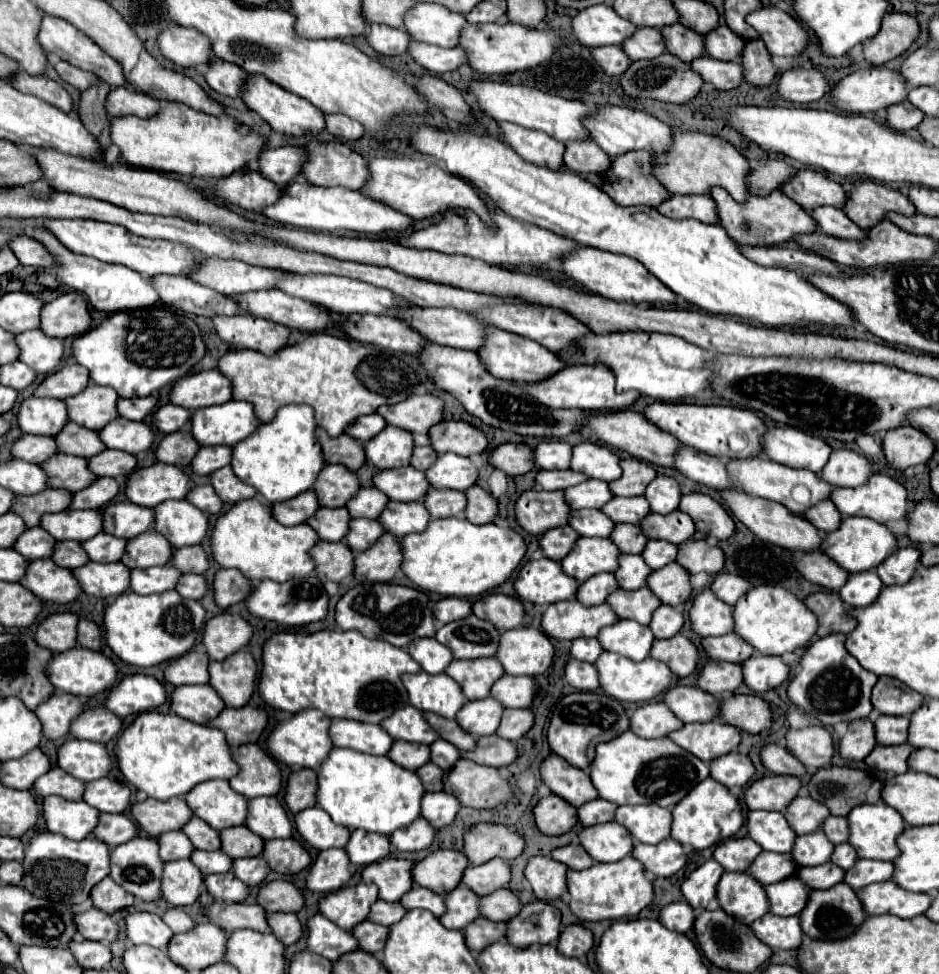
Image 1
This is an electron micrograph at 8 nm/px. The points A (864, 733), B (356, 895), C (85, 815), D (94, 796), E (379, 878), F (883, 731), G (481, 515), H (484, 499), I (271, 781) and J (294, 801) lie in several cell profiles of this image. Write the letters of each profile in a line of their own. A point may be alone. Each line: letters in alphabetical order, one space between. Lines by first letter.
A
B
C
D
E
F
G H
I
J

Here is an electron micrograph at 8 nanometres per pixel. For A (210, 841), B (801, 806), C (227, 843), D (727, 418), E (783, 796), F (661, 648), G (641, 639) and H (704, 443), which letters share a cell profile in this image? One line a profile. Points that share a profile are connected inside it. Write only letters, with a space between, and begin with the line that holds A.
A
B
C
D H
E
F
G

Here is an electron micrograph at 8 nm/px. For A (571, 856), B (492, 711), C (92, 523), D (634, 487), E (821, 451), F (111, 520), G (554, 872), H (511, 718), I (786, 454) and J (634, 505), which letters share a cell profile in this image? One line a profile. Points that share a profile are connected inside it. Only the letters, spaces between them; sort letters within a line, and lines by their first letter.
A
B
C
D
E I
F
G
H
J

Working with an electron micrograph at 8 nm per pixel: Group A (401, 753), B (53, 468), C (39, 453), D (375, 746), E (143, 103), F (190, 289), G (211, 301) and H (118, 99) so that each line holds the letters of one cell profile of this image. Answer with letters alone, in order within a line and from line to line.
A
B
C
D
E H
F G

